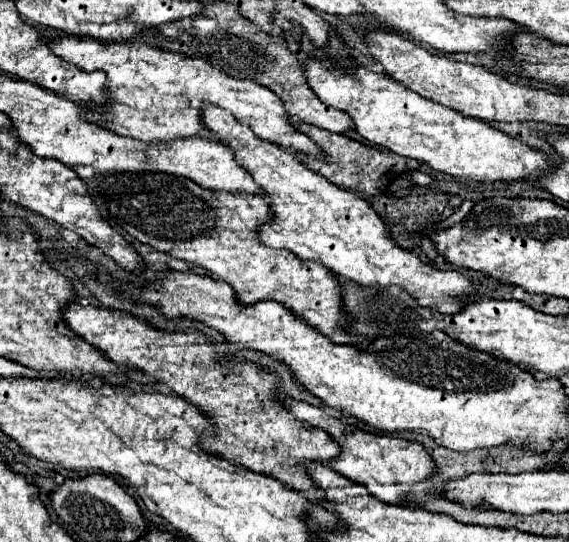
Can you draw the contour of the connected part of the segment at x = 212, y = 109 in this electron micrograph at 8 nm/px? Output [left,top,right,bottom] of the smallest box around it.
[191,101,473,313]

